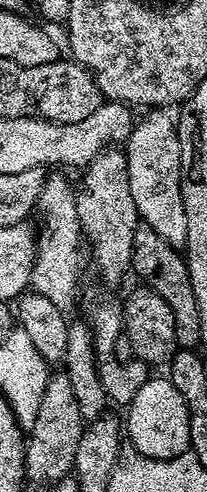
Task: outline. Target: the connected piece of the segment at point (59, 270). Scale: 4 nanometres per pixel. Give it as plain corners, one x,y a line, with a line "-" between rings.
52,174
43,185
43,192
37,204
37,215
43,218
43,224
37,227
35,244
35,264
31,273
30,290
49,297
53,305
68,309
75,303
75,290
79,287
79,274
85,263
85,240
79,227
79,218
75,208
76,188
71,187
61,176

